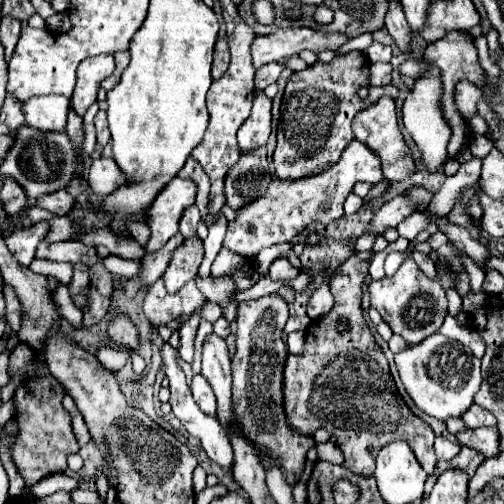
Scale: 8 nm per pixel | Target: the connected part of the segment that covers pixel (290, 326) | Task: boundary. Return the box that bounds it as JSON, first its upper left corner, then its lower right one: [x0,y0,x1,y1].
[284,314,312,334]

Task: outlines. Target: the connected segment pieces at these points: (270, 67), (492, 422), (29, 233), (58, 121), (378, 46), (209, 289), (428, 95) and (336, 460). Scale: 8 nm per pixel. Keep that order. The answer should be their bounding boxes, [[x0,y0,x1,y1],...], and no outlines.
[[254,62,284,90],[462,404,496,428],[4,222,50,266],[22,94,70,132],[364,42,393,62],[196,276,238,322],[402,64,450,170],[318,438,344,464]]

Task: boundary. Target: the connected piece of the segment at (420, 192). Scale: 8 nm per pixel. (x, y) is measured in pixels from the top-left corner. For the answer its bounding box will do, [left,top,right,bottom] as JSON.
[366,188,432,236]

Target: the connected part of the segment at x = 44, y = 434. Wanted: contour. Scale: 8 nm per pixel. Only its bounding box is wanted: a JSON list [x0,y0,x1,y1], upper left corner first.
[12,368,80,500]

